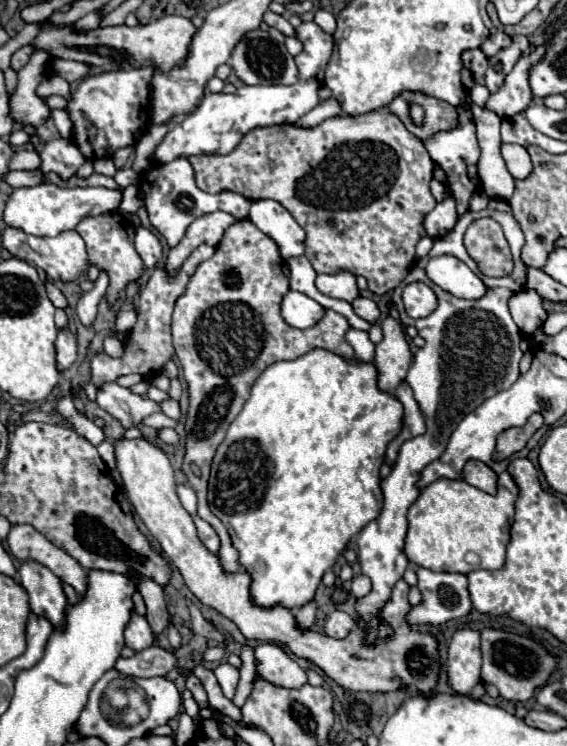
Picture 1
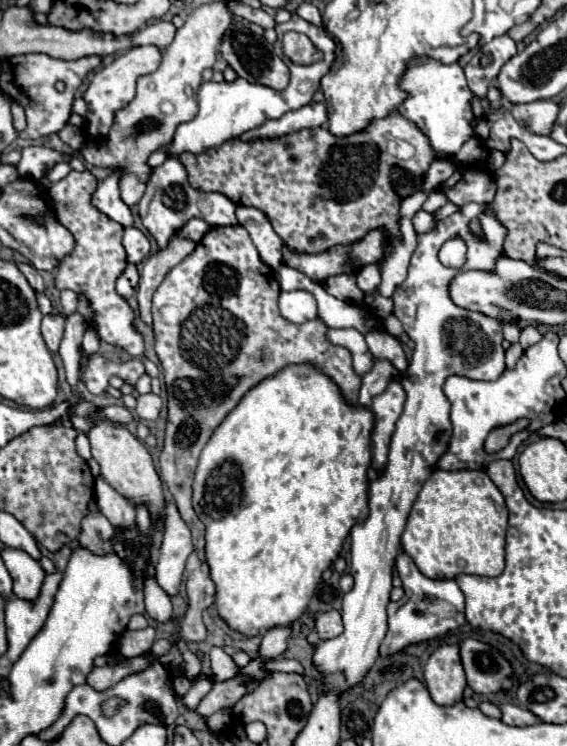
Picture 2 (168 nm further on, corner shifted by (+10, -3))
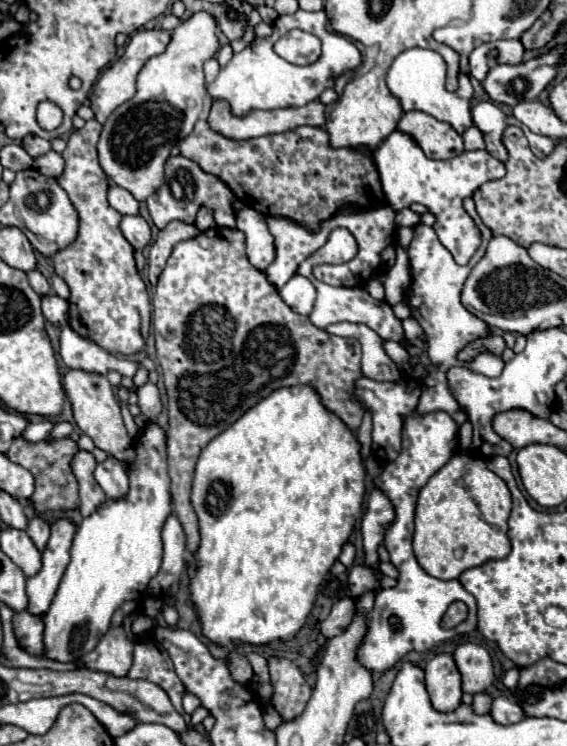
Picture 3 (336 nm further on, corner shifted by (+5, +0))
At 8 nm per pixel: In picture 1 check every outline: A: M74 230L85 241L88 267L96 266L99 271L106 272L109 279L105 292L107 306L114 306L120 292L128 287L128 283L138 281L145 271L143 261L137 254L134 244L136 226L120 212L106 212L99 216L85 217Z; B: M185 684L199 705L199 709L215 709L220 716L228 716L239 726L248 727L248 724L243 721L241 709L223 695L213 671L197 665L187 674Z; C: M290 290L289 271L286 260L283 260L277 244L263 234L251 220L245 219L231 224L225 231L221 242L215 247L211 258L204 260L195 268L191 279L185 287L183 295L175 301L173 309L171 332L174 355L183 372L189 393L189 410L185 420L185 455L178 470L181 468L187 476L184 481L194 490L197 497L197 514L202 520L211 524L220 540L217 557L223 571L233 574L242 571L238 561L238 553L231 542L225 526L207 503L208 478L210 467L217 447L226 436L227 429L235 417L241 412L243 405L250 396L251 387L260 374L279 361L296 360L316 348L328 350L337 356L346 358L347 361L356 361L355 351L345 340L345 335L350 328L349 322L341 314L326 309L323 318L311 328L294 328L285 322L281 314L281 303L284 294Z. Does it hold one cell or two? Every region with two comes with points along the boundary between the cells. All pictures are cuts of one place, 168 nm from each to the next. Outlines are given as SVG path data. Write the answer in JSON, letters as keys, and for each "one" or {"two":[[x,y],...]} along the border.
{"A":"one","B":{"two":[[190,673],[200,680],[206,692],[208,703],[212,707]]},"C":"one"}

